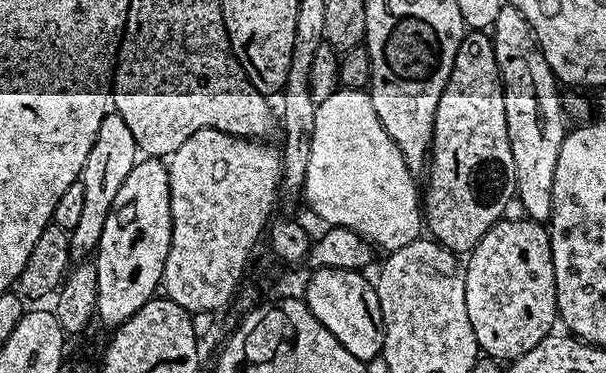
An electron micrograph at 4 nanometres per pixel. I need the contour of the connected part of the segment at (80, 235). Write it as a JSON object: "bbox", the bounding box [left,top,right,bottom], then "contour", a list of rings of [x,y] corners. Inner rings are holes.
{"bbox":[69,110,137,261],"contour":[[[113,110],[108,111],[101,127],[97,129],[97,138],[93,138],[89,158],[85,158],[81,177],[85,186],[85,207],[81,210],[81,219],[78,220],[77,226],[69,232],[72,261],[86,261],[98,249],[101,234],[105,230],[105,218],[109,218],[109,210],[113,206],[113,198],[117,198],[121,182],[129,178],[129,170],[133,170],[136,162],[137,149],[129,126],[125,126],[125,118],[121,118]]]}

